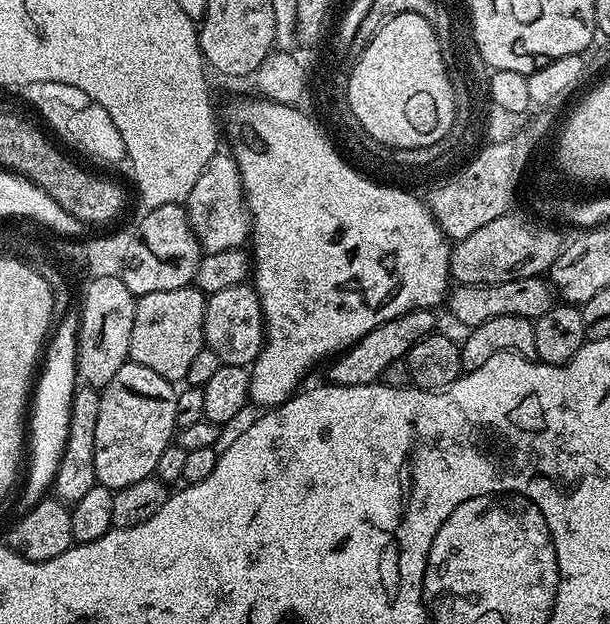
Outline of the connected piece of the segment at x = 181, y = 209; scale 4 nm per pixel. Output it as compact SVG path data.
M181 203L160 205L149 208L145 214L123 259L120 278L124 285L128 285L135 297L191 286L204 252L190 227L185 206Z

